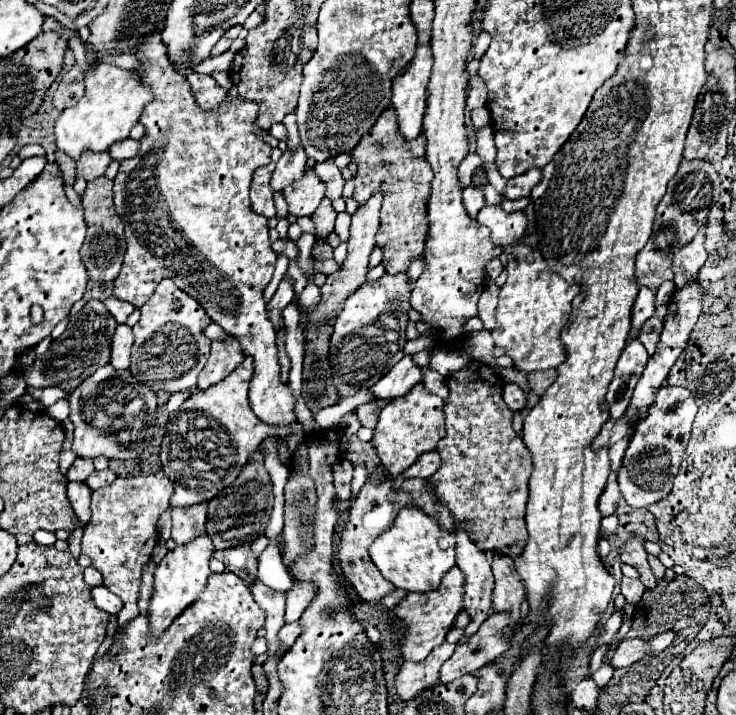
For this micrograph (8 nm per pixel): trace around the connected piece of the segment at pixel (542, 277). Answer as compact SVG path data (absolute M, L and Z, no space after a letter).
M519 244L513 248L507 260L509 278L501 286L499 306L495 312L497 326L491 330L495 346L503 348L513 358L513 368L525 374L557 368L565 360L565 350L559 340L561 328L569 320L571 300L579 294L577 284L567 284L559 274L551 272L543 256Z

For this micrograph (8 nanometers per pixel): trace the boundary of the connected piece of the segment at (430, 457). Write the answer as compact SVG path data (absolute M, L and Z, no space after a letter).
M433 450L433 452L427 452L423 454L407 472L403 472L399 478L405 480L405 478L431 478L431 474L435 474L435 470L439 470L441 466L441 458L439 458L439 452Z

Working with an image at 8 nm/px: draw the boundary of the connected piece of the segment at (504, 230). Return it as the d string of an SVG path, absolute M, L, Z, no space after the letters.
M483 206L477 214L477 222L491 230L491 242L507 248L521 240L527 230L525 212L505 212L501 206Z

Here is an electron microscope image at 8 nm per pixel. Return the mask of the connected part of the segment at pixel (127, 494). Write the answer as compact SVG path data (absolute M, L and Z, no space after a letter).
M163 470L155 474L139 474L131 478L115 478L113 484L99 488L93 492L91 498L91 520L83 528L83 542L81 542L81 554L91 558L91 564L103 574L103 584L117 594L123 600L123 610L117 614L119 626L127 624L131 618L139 614L137 598L139 598L139 586L141 586L141 568L151 560L153 546L157 544L157 528L155 522L159 514L163 514L169 508L173 496L173 482L163 474Z

